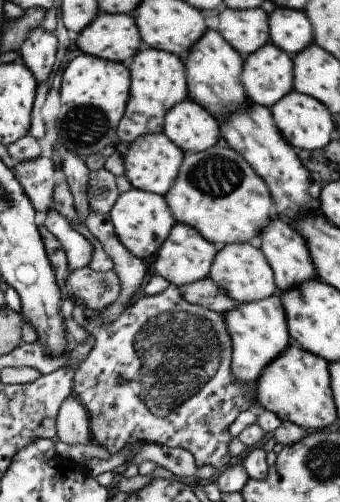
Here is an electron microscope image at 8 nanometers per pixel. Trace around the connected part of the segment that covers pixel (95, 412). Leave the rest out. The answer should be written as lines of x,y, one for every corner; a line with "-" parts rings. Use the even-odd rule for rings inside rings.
169,284
163,292
149,296
140,297
135,303
129,307
118,317
114,322
103,322
99,317
95,320
90,320
85,325
85,328
91,335
95,336
95,347
91,355
82,362
76,370
74,377
74,391
77,398
83,403
87,411
89,411
90,420
92,423
93,441
99,445
103,445
111,455
118,454
126,446
136,442
144,442
147,444
157,444
170,448
183,448
191,453
196,467
203,465
211,465
213,469
221,469
225,467
229,461
230,453
227,449
228,443
232,438
228,432
228,427
236,419
236,415
249,409
252,401
243,398
243,391
237,382
234,382
230,370
230,355
231,342
228,331
225,327
224,316
204,307
199,307
185,301
181,297
180,288
176,285

